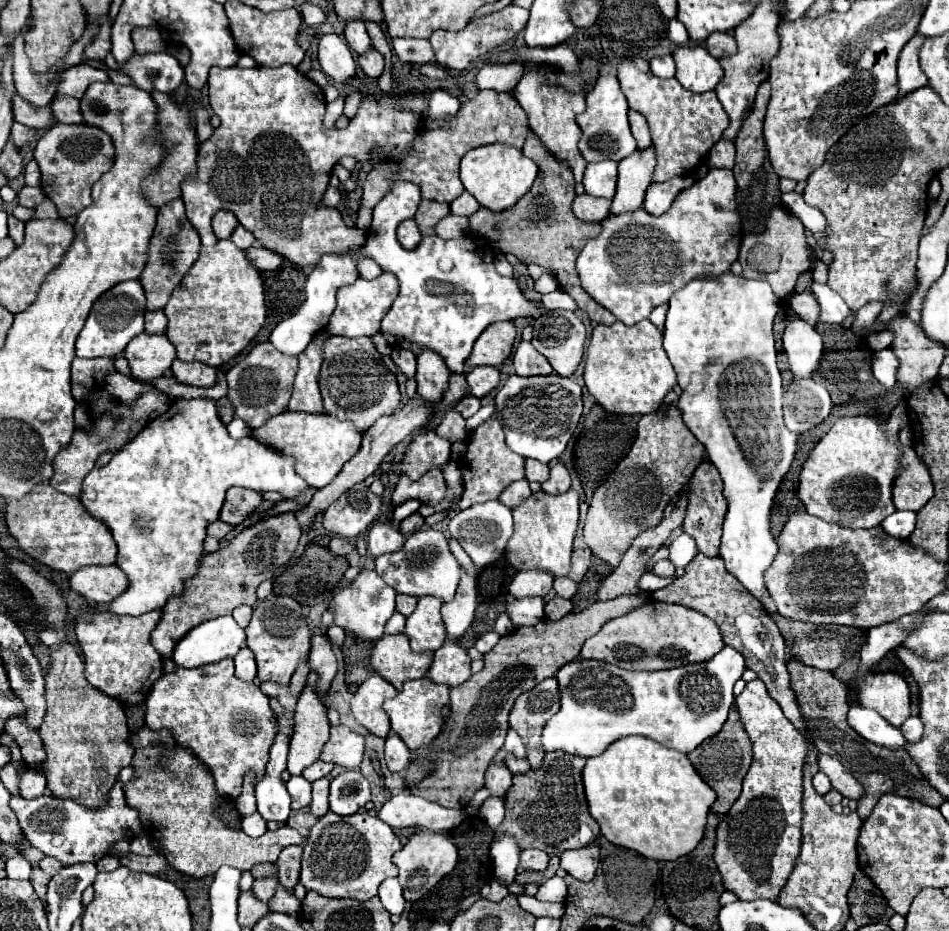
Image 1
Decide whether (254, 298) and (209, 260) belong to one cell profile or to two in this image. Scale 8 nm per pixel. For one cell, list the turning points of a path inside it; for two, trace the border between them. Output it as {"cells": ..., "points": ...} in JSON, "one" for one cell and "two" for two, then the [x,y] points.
{"cells":"one","points":[[237,277]]}

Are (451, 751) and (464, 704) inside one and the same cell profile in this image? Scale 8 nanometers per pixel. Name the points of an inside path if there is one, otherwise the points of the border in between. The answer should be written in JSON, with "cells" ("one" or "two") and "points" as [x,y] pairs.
{"cells":"one","points":[[457,728]]}

